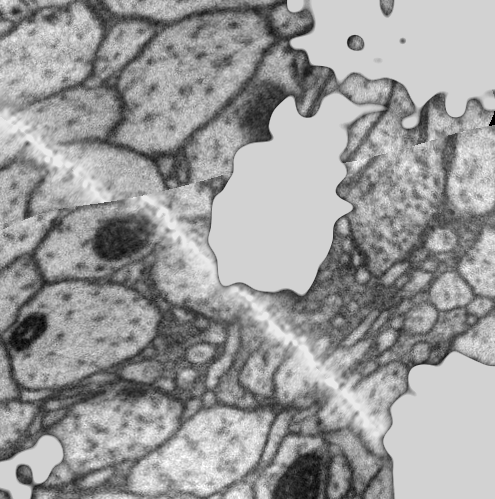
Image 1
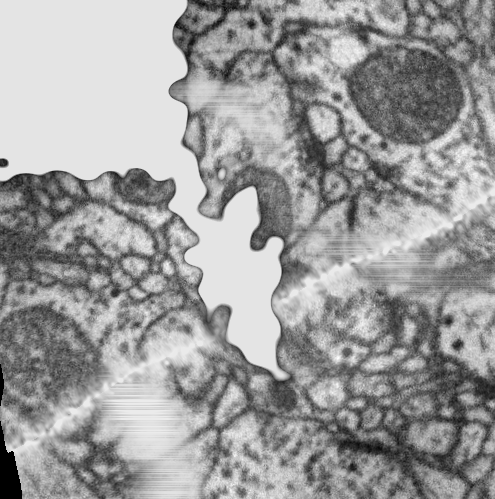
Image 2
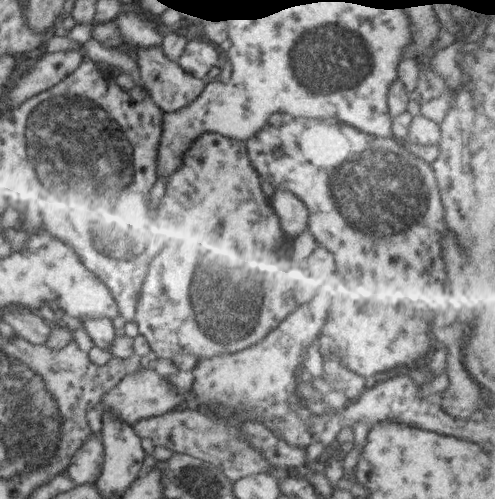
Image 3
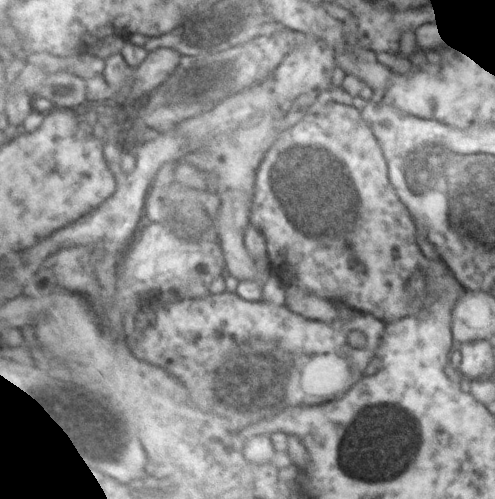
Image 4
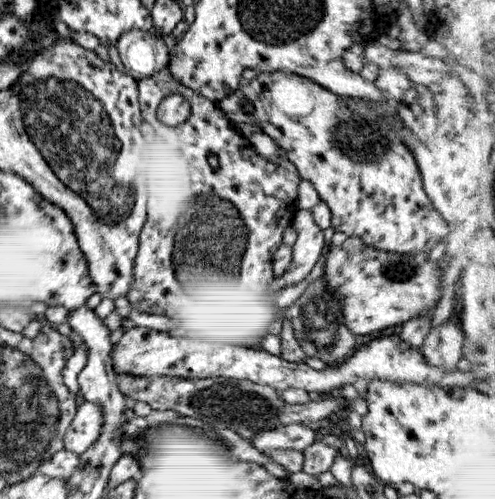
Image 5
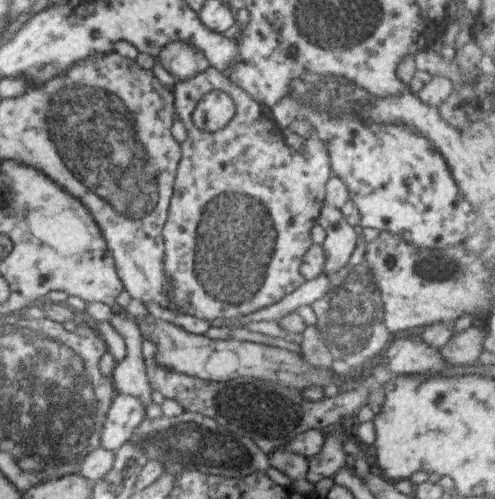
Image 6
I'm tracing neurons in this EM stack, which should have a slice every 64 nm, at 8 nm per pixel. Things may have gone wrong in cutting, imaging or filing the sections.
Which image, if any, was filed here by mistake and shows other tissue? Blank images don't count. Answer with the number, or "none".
1

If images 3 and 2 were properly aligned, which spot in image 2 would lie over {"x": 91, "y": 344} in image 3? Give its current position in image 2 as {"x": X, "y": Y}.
{"x": 128, "y": 285}

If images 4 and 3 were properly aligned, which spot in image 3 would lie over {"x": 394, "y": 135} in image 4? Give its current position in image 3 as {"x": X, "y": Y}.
{"x": 127, "y": 282}

